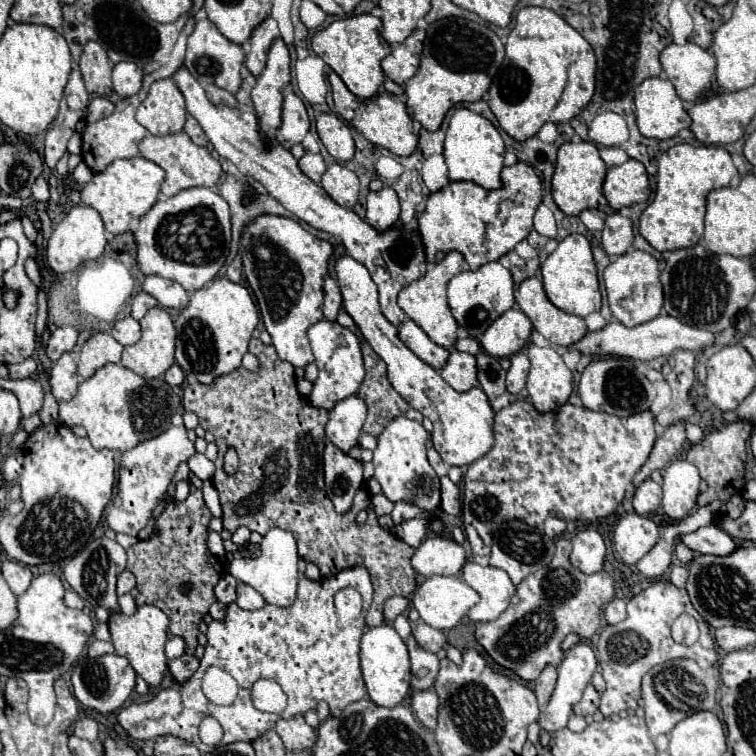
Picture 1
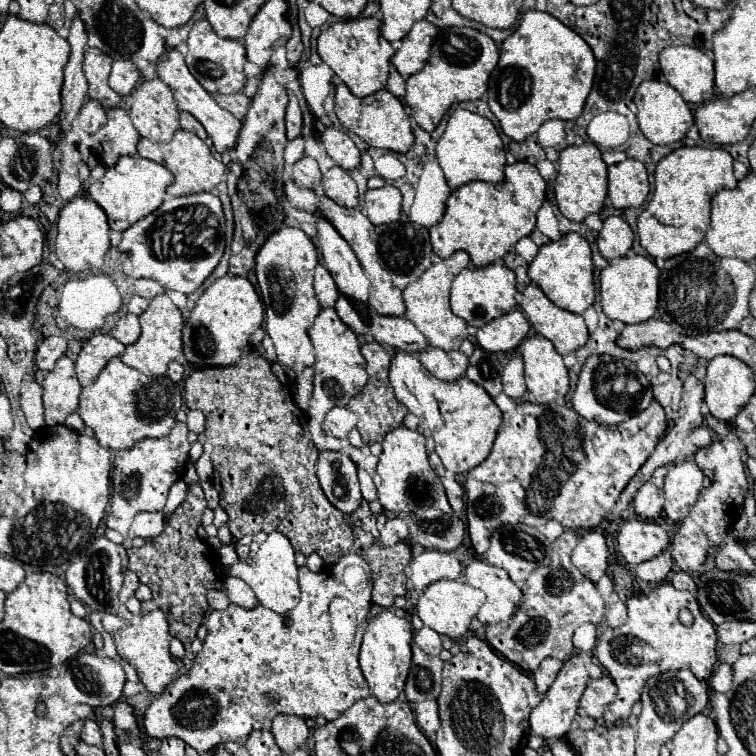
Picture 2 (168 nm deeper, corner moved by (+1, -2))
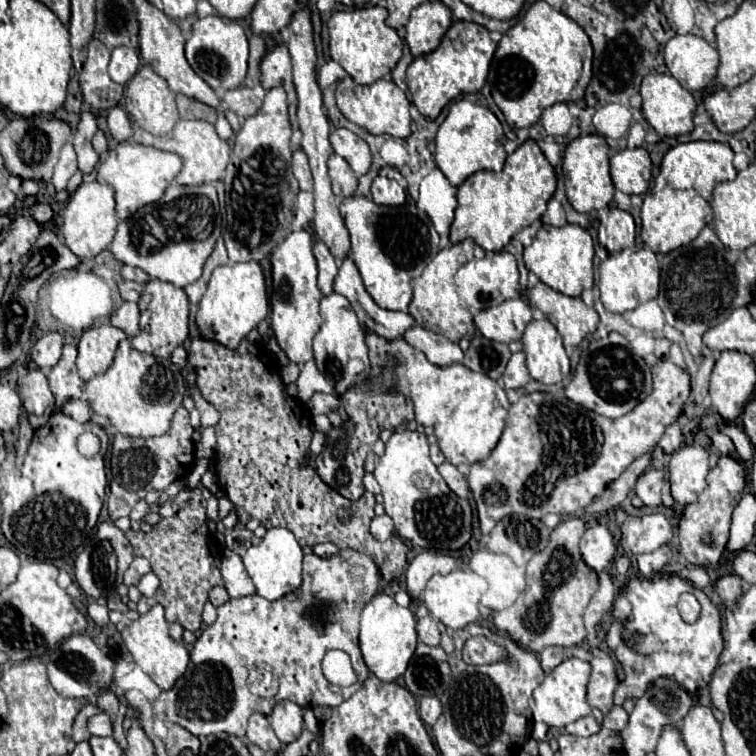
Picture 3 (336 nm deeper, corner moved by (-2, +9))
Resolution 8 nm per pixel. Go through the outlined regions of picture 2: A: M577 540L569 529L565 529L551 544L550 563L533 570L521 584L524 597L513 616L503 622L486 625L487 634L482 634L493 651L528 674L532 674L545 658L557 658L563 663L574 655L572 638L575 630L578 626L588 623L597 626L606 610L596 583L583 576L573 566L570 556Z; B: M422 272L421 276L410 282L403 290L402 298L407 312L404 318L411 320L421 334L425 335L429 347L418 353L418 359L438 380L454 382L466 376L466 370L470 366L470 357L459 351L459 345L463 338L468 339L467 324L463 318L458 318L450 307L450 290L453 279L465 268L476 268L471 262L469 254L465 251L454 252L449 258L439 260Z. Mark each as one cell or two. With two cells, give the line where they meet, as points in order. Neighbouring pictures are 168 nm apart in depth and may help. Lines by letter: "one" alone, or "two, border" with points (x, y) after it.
A: one
B: two, border (429, 347), (439, 347), (446, 350), (457, 349)

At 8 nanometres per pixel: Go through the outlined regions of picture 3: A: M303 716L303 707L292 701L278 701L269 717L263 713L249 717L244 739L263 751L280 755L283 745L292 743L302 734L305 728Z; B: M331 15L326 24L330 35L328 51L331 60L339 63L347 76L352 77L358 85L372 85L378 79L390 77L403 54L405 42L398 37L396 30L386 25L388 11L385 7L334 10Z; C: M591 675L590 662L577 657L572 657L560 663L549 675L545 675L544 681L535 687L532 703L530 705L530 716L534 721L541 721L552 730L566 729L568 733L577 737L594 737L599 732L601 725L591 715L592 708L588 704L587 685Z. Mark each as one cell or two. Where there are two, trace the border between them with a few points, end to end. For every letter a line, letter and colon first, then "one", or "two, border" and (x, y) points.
A: two, border (268, 717), (271, 729), (283, 744)
B: one
C: two, border (590, 715), (580, 716), (561, 728)

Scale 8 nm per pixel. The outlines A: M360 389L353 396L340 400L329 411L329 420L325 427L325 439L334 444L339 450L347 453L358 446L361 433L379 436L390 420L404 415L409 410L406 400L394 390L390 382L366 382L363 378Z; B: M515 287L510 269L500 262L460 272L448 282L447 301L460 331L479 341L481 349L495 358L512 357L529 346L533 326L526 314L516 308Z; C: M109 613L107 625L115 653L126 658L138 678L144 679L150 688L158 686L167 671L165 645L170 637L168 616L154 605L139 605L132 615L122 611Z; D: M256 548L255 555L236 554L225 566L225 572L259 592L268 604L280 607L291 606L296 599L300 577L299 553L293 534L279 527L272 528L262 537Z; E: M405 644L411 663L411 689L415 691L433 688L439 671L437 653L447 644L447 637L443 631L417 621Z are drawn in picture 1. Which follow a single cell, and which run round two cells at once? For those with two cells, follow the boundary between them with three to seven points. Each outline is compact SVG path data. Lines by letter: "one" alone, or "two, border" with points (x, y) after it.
A: two, border (357, 392), (367, 406), (366, 416), (362, 424), (363, 432)
B: two, border (515, 307), (510, 307), (504, 311), (483, 332), (479, 341)
C: one
D: one
E: two, border (411, 635), (421, 647), (436, 654)

